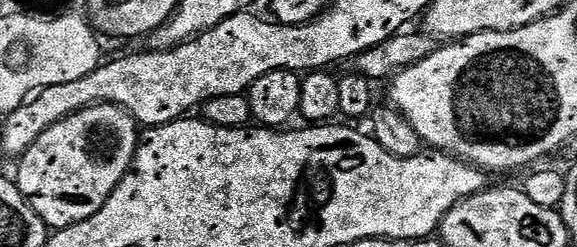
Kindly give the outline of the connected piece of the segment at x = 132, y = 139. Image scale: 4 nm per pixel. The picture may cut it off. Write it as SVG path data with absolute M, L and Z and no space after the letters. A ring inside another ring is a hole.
M98 103L82 109L58 121L46 133L42 133L42 137L38 137L35 147L30 152L31 158L36 158L38 162L52 163L48 171L56 179L17 178L16 188L23 193L24 200L33 211L46 209L44 215L48 220L44 223L50 229L69 227L78 221L86 221L86 217L94 217L94 213L98 213L98 209L106 205L108 199L104 193L114 193L114 189L120 184L118 177L123 177L132 167L132 159L136 156L140 137L137 121L125 107L116 107L112 103ZM42 189L48 197L42 197ZM44 199L54 201L48 201L50 207L44 207Z

